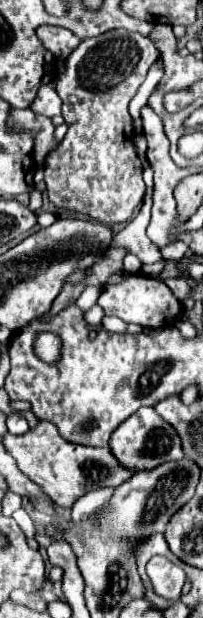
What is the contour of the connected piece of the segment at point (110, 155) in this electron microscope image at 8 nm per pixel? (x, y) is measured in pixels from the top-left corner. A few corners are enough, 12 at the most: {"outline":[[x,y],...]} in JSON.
{"outline":[[147,36],[83,40],[57,78],[67,124],[49,200],[113,225],[146,185],[129,102]]}

